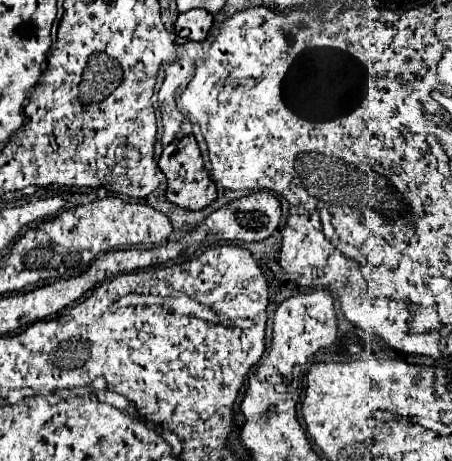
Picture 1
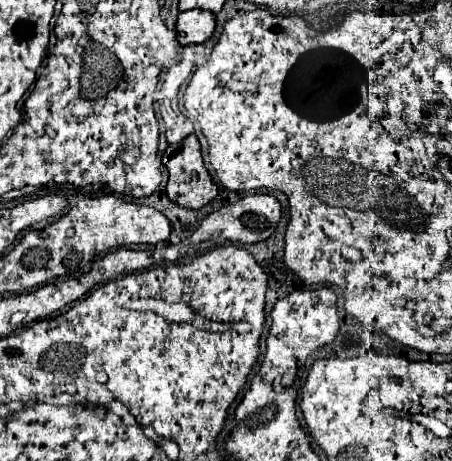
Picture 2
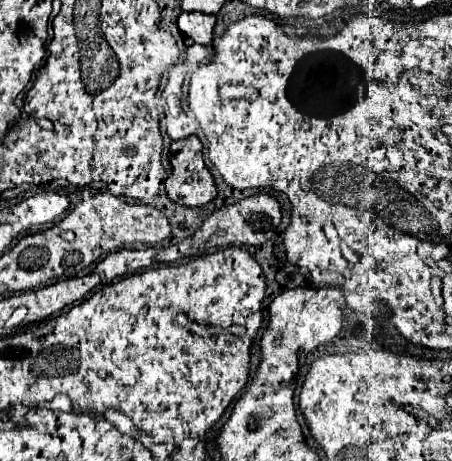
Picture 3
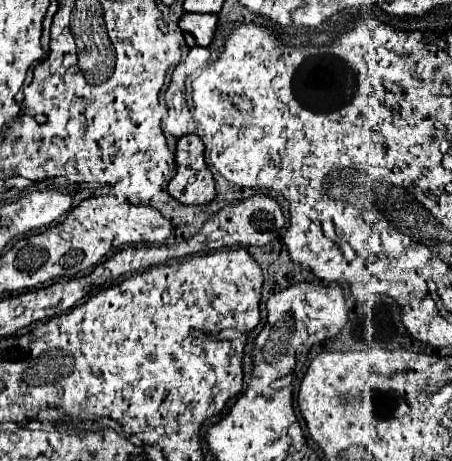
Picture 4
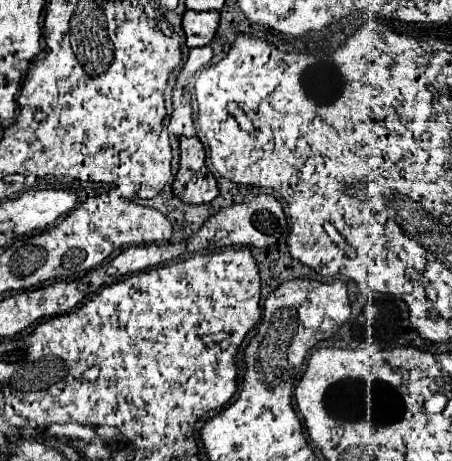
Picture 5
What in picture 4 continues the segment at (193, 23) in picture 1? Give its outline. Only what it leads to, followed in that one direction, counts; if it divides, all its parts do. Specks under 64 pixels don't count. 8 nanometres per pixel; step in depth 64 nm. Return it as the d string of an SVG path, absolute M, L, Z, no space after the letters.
M184 14L180 18L180 28L186 36L188 46L210 46L214 38L218 16L216 14Z

